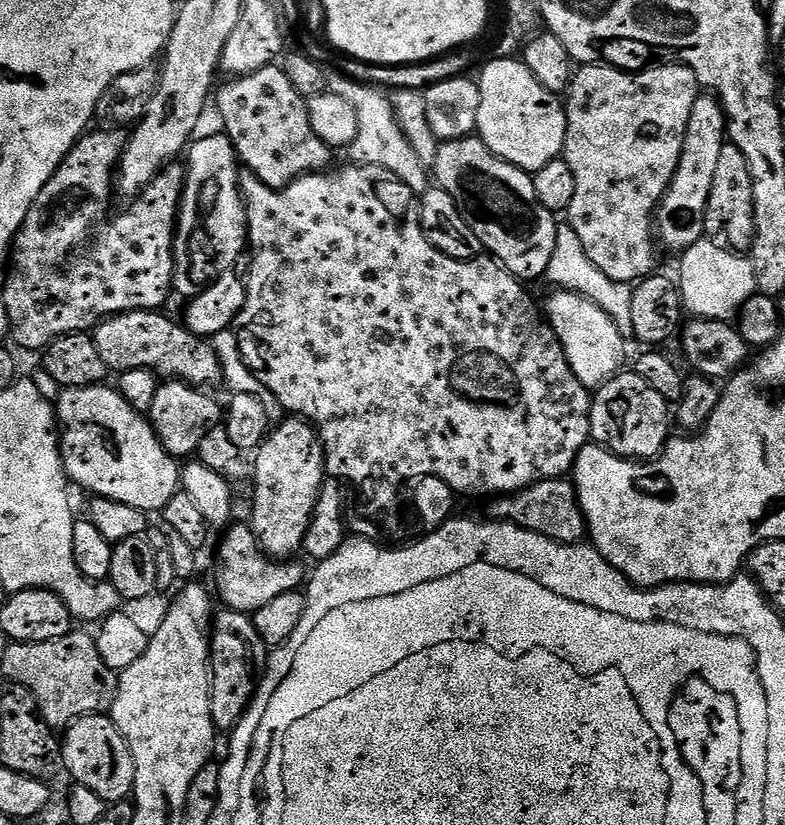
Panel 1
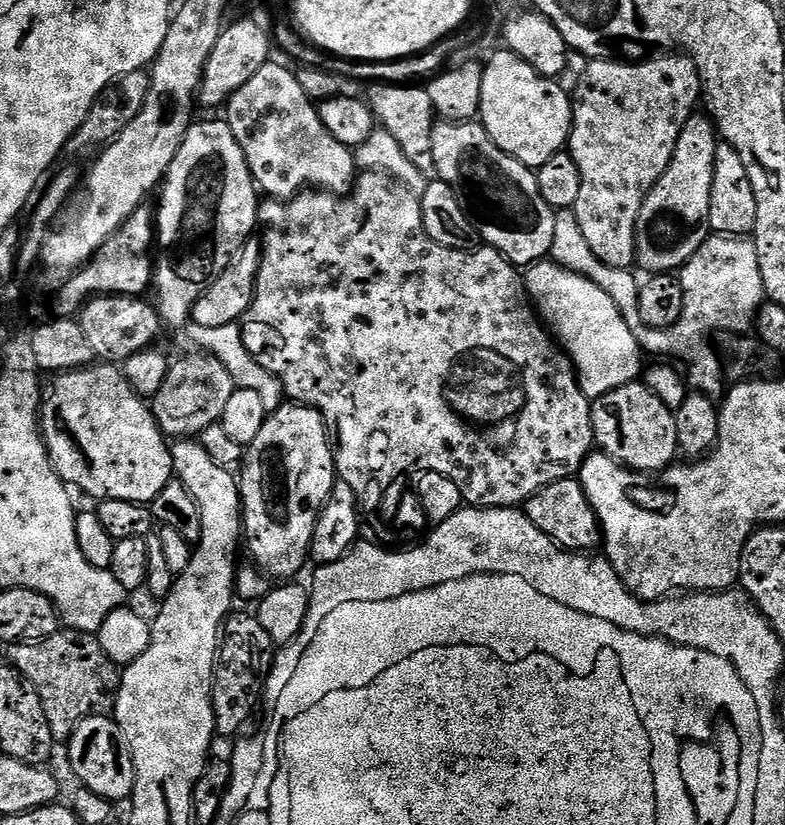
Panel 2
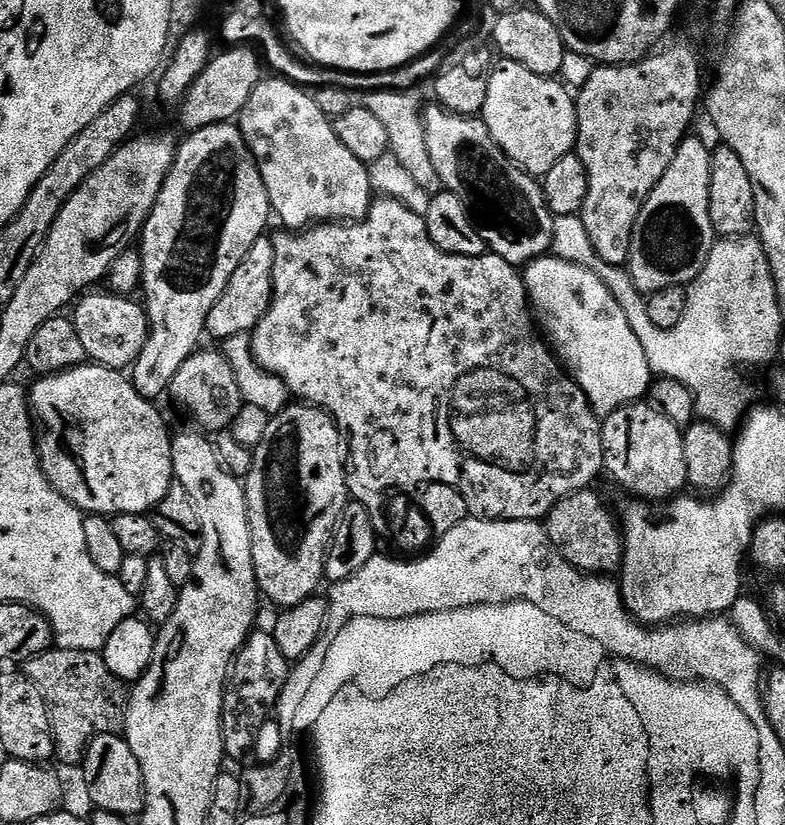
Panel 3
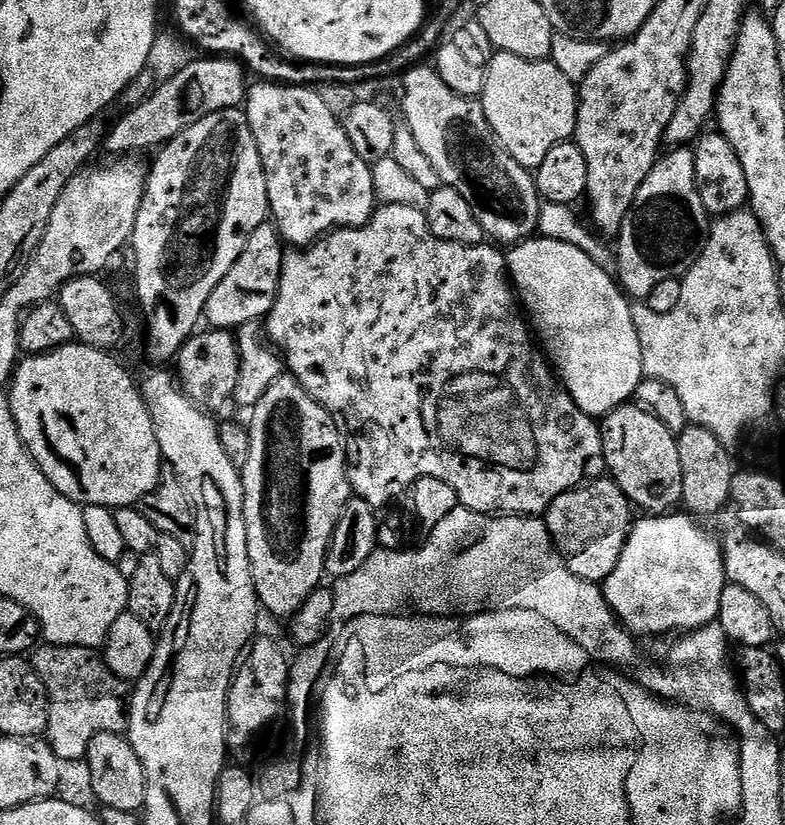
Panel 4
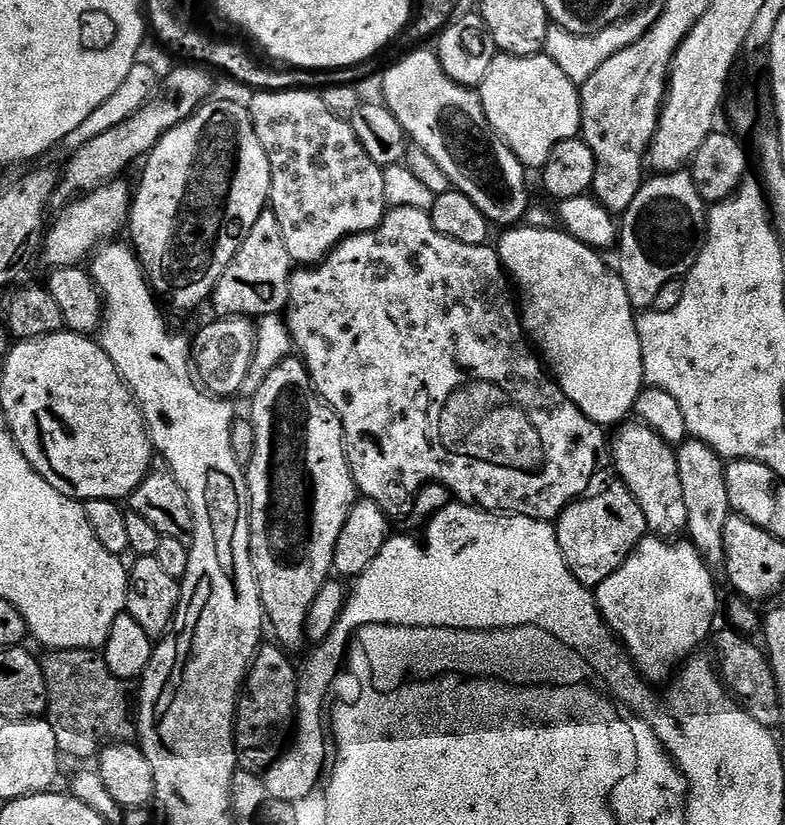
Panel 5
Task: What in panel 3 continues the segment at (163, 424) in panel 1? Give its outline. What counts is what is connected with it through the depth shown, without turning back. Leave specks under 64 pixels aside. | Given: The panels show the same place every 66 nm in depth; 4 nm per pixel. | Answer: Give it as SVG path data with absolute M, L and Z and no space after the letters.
M204 351L193 352L190 358L186 358L186 362L182 362L182 366L178 366L178 372L172 379L170 396L201 424L201 429L220 430L231 425L234 415L242 405L242 395L231 362L224 356L223 351Z

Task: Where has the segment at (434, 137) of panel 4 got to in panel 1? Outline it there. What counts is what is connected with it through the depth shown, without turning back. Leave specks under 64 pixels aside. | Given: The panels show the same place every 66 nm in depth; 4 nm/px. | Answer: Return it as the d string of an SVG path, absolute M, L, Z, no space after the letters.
M479 135L463 136L460 140L445 140L437 150L434 165L434 180L454 198L458 210L462 210L462 218L470 222L470 230L478 234L484 252L500 261L510 274L514 274L521 282L536 280L547 273L550 258L554 255L554 238L558 227L557 217L542 202L538 202L538 194L534 194L532 176L523 172L518 166L506 162L498 154L488 149Z

